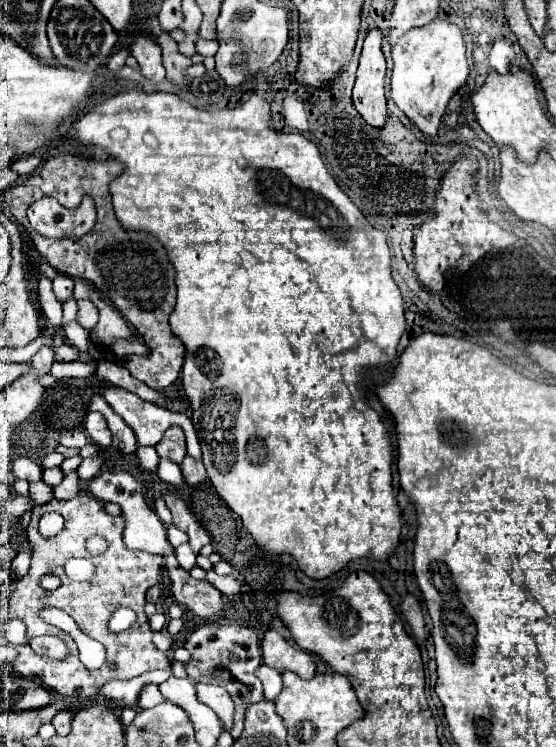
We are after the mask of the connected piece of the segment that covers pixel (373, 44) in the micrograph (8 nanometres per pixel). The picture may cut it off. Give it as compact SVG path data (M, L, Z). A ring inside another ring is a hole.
M378 27L368 29L360 53L356 85L352 91L356 111L372 127L382 127L386 119L386 97L384 97L386 61L382 55L382 39L384 35Z

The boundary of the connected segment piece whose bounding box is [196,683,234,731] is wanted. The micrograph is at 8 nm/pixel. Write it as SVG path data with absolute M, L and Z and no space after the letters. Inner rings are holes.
M204 683L196 685L196 693L198 693L198 701L214 709L214 713L224 723L226 731L230 731L234 725L234 701L230 693L226 693L226 689L218 685L204 685Z

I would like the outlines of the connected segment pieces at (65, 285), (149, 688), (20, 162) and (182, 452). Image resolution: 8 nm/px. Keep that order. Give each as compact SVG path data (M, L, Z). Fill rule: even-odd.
M58 275L52 281L52 285L54 285L54 295L56 295L56 299L60 303L64 303L68 297L72 297L72 289L74 289L74 281L72 279L68 279L64 275Z
M146 685L142 691L140 691L140 699L138 699L138 707L140 709L148 709L148 707L154 707L158 703L162 703L164 697L162 693L158 691L158 685Z
M28 155L28 157L18 157L16 161L14 161L14 171L18 173L18 175L30 175L38 165L40 165L40 155Z
M170 427L164 433L164 439L156 445L158 457L160 459L170 459L176 465L182 463L182 459L186 457L186 441L184 441L184 433L180 427Z

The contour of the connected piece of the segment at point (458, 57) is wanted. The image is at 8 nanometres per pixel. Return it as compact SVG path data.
M434 19L424 27L416 27L392 47L392 61L390 89L394 103L422 133L436 135L448 101L466 85L470 75L462 29L448 19Z

